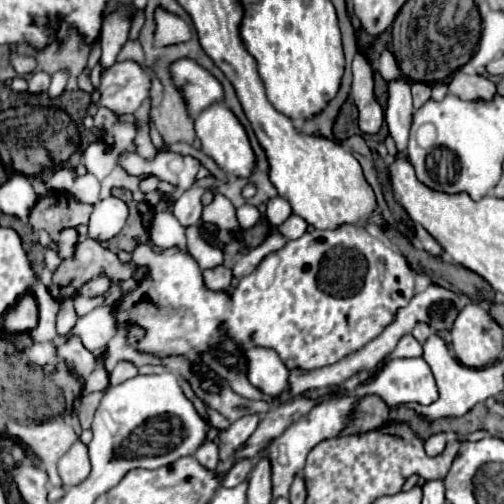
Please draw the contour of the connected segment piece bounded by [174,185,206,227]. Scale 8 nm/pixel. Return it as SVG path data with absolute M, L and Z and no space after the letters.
M192 187L188 191L184 191L176 205L174 205L174 211L182 211L182 225L188 227L188 225L196 225L202 217L202 203L200 203L200 197L206 189L204 187Z

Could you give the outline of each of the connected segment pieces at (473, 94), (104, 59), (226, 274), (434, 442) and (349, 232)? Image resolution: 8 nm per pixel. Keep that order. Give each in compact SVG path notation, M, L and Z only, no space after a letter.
M456 71L450 81L450 93L464 101L490 101L496 95L496 85L488 77Z
M122 5L114 13L110 13L102 25L102 33L100 33L100 47L102 47L100 65L102 65L102 69L108 69L116 63L116 55L118 55L120 47L126 43L128 33L130 33L128 9L126 9L126 5Z
M214 267L214 269L206 269L202 271L202 279L204 279L204 285L206 289L210 291L230 291L232 285L232 271L228 267Z
M434 433L434 435L430 435L430 437L424 441L424 449L426 449L426 453L428 453L430 457L440 455L440 453L444 451L444 447L446 447L446 433Z
M342 225L334 231L306 231L300 239L288 241L278 249L278 267L268 287L256 285L256 273L246 275L230 291L230 301L224 311L220 329L242 347L274 349L288 369L318 369L338 363L342 357L364 347L382 327L394 319L394 311L404 307L414 297L414 271L384 237L372 235L360 225Z

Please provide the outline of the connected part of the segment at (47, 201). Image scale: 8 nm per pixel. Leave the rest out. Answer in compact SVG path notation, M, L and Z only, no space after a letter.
M48 193L36 201L28 221L36 231L46 231L52 239L56 239L62 227L88 225L92 209L92 205L78 203L70 195Z

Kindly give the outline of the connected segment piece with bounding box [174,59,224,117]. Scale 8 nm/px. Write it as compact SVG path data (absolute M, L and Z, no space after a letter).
M190 59L174 63L174 83L182 87L192 117L196 117L208 105L224 99L224 89L218 79L214 79L208 71L202 71L198 63L190 63Z

